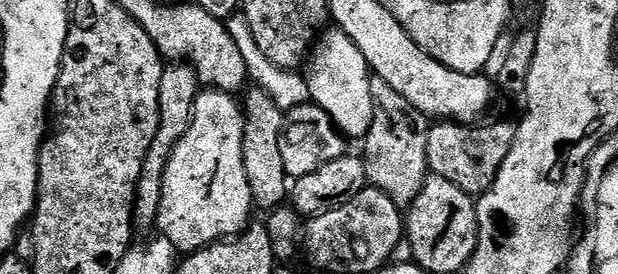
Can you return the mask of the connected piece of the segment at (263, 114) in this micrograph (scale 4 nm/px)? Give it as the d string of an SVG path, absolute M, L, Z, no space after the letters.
M249 88L244 94L243 168L247 172L247 184L251 184L254 207L258 211L272 212L286 201L291 190L291 179L281 163L281 131L285 128L287 118L275 100L267 96L267 92Z

